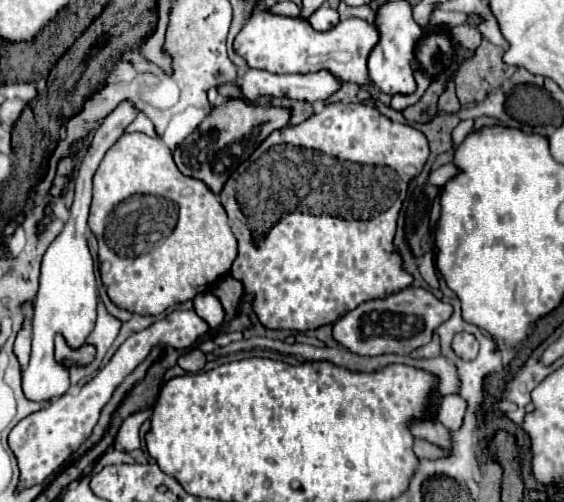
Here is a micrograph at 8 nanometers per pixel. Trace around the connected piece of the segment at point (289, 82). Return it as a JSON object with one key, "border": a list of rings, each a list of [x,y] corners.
{"border":[[[247,69],[239,77],[241,95],[247,101],[257,101],[263,95],[289,97],[307,103],[325,101],[341,87],[329,71],[305,73],[305,75],[273,75],[261,69]]]}

